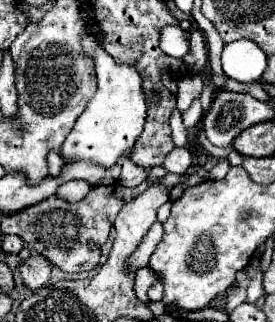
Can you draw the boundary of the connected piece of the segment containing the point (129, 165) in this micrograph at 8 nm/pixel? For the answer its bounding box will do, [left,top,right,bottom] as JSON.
[120,162,148,188]

